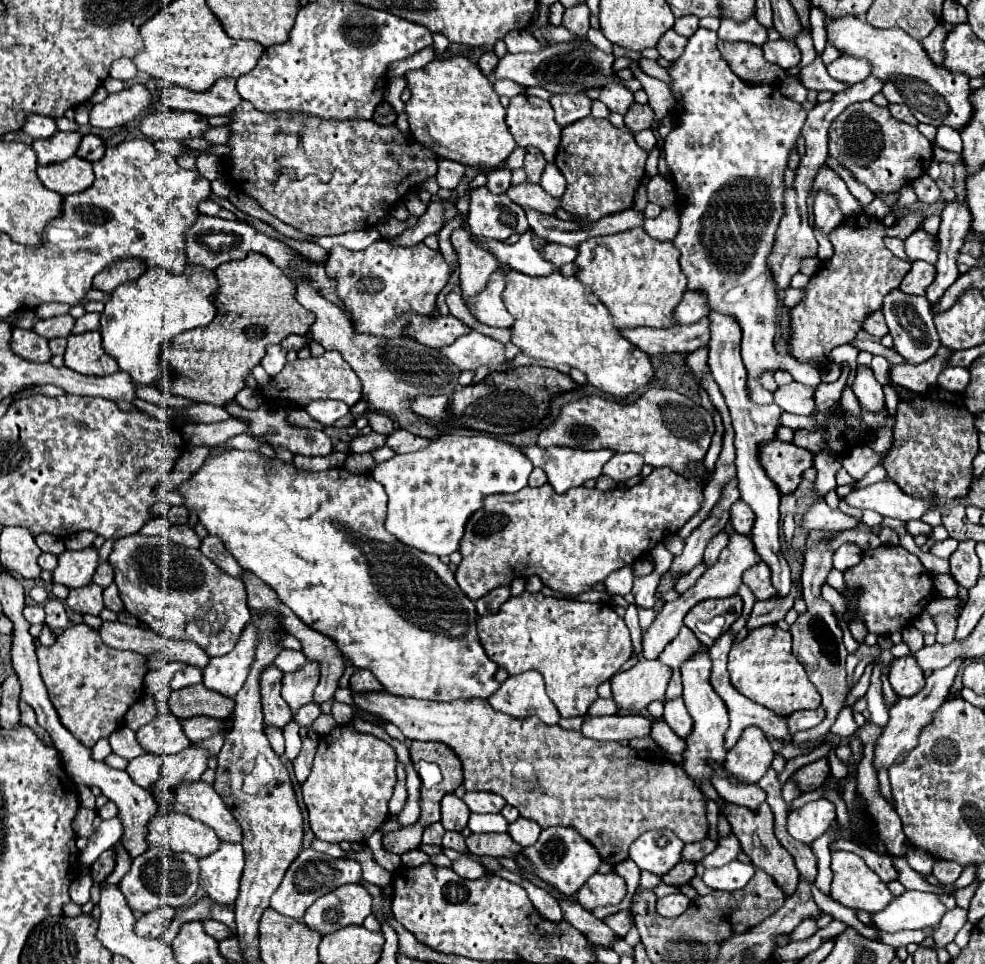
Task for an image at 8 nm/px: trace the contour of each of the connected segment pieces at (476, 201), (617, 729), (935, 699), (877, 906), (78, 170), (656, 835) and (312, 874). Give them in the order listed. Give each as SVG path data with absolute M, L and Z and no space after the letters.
M487 186L475 188L471 192L467 226L471 228L471 232L475 236L485 236L485 238L493 238L493 240L507 240L511 234L523 234L529 228L523 208L517 206L515 202L511 202L507 194L493 194L493 192L489 192Z
M613 714L601 718L587 718L581 732L593 740L631 740L645 738L651 732L651 722L639 714Z
M959 658L959 660L951 662L947 668L943 668L943 670L935 670L935 672L927 678L927 684L925 684L925 688L923 688L921 692L917 692L917 694L911 696L911 698L899 698L897 704L889 710L889 716L891 716L891 718L889 718L889 722L887 722L881 738L877 740L877 748L875 748L875 760L873 760L873 764L875 764L877 770L879 770L881 766L889 768L889 766L895 764L897 760L901 760L911 748L917 746L917 734L921 732L923 726L927 726L927 724L931 722L935 710L945 702L945 698L947 698L947 694L949 694L949 688L951 688L951 684L953 684L953 678L955 678L955 674L957 674L957 668L959 668L961 662L963 662L963 660Z
M837 850L831 854L831 870L833 870L833 884L831 884L831 898L839 904L853 908L853 910L865 910L865 912L879 912L883 910L893 894L887 890L887 886L881 882L881 878L865 864L865 860L853 852Z
M69 158L67 162L55 162L37 168L39 180L53 192L65 196L83 192L93 184L93 164L83 158Z
M651 830L641 834L629 848L629 858L657 876L669 872L681 860L683 842L671 830Z
M305 848L293 860L293 864L289 866L281 886L271 896L271 908L277 910L283 916L291 916L291 918L301 920L305 910L315 902L315 898L319 898L319 896L327 894L329 890L335 890L343 884L361 884L361 880L363 880L361 866L355 860L349 860L349 858L335 858L333 860L327 854L315 852L313 848Z

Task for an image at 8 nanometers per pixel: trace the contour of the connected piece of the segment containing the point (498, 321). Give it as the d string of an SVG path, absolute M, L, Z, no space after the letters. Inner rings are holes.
M497 270L491 274L487 288L475 296L471 300L471 312L473 316L489 326L499 326L499 328L509 328L509 324L513 322L513 316L507 312L503 300L501 300L501 292L505 288L505 278L503 278L505 270Z

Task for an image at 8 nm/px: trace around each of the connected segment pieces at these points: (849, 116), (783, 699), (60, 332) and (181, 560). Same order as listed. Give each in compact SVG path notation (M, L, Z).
M873 102L851 104L839 118L833 120L829 128L829 158L841 162L847 170L851 170L853 178L867 186L873 194L891 194L899 192L905 184L911 184L915 178L925 174L933 162L933 144L915 128L905 122L895 120L887 108L875 106Z
M761 626L751 630L745 640L735 644L729 652L729 676L733 686L749 700L775 710L781 716L789 716L795 710L819 708L821 696L807 678L805 668L791 652L793 638L779 626Z
M65 314L65 316L55 316L55 318L49 318L49 320L37 320L33 330L39 336L51 340L51 338L67 338L67 336L71 336L73 326L75 326L75 318Z
M133 534L119 538L115 542L109 562L115 568L115 584L119 586L121 600L129 614L133 614L137 620L141 620L143 624L147 624L151 630L155 630L165 638L197 642L197 646L201 646L209 656L223 656L231 652L243 626L251 620L243 580L231 578L225 572L221 572L199 550L175 546L161 536Z

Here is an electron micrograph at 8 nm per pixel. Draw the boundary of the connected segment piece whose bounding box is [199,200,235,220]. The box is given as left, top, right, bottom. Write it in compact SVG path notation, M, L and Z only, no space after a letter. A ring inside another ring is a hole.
M205 200L205 202L201 202L199 212L201 212L201 214L207 214L207 216L219 216L219 218L225 218L225 220L233 220L233 218L235 218L235 214L223 210L223 208L221 208L219 204L215 204L213 200Z

